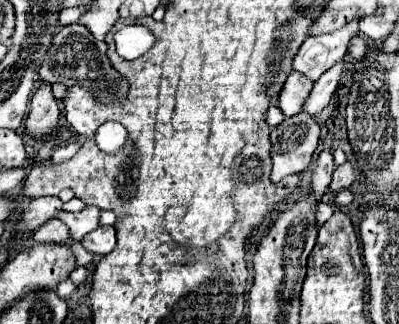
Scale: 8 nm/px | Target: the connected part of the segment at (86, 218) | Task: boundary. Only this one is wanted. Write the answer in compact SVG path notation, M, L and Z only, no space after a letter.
M85 207L83 211L79 211L79 213L61 213L61 215L57 215L67 227L69 227L69 231L71 231L71 237L75 239L75 241L81 241L87 233L91 233L93 229L97 229L99 227L99 209L97 207Z

